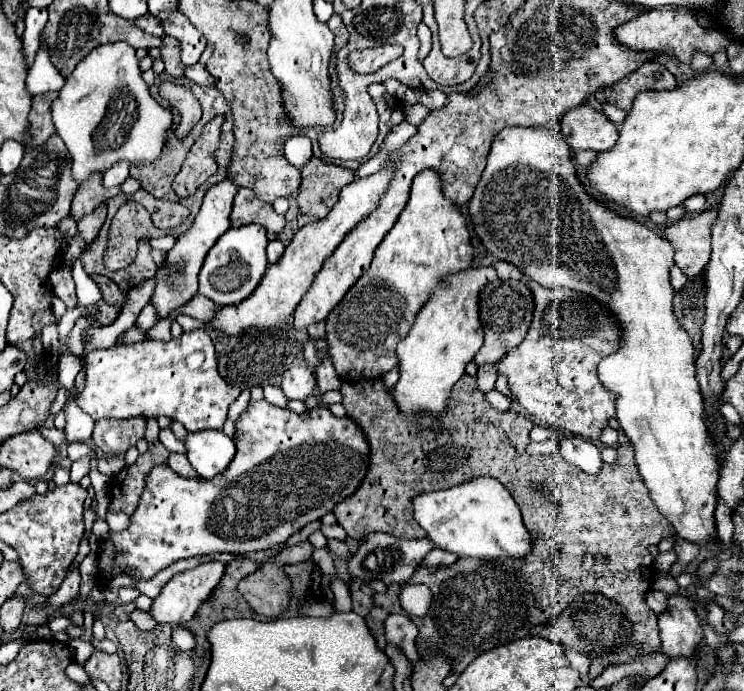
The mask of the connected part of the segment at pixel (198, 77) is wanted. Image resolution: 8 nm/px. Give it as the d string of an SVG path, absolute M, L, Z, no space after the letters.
M199 62L193 65L186 65L184 69L185 77L203 86L215 86L215 79Z

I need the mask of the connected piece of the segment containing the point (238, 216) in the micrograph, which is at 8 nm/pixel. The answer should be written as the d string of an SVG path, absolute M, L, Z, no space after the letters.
M245 187L237 191L231 211L231 227L241 227L249 223L259 223L271 233L279 233L285 227L285 217L277 215L271 205L255 199L255 193Z

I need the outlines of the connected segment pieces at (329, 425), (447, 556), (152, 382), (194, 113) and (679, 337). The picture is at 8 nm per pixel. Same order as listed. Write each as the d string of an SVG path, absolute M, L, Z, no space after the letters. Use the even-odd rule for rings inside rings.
M265 399L249 401L247 409L235 421L235 445L237 453L231 465L213 479L181 477L171 471L169 465L159 465L149 471L129 527L119 533L109 531L105 541L99 543L97 567L103 583L109 583L123 573L131 575L135 581L151 579L161 569L187 557L209 553L253 553L281 545L307 523L321 519L333 511L339 501L353 495L369 467L369 441L363 429L351 417L335 417L323 405L299 415L291 409L275 407ZM109 561L119 563L113 567Z
M433 549L433 551L423 559L423 563L429 565L429 567L439 567L439 565L449 567L449 565L453 565L457 559L459 559L459 555L455 555L455 553L449 553L449 551L443 551L443 549Z
M81 316L70 332L66 345L72 354L84 355L87 365L87 383L83 393L75 399L77 405L93 417L93 421L103 417L115 417L115 419L129 419L129 417L153 417L165 415L169 419L177 419L185 425L185 429L191 431L203 431L203 429L221 429L227 419L227 407L239 397L241 389L233 389L223 377L217 373L217 357L213 343L205 329L193 329L191 333L185 331L179 339L171 341L139 341L139 343L123 343L113 345L109 349L97 349L91 353L85 353L80 334L91 326L102 325L91 316Z
M163 81L159 87L159 95L163 99L167 99L171 103L171 107L175 107L181 115L179 125L173 129L173 133L183 139L201 119L201 105L195 99L195 95L183 87L183 85L175 85L171 81Z
M507 127L503 129L499 135L495 135L491 151L487 155L487 167L481 173L481 179L475 187L475 193L469 201L469 217L473 221L473 231L479 235L481 243L485 245L485 249L497 257L499 261L507 261L513 263L515 267L521 269L521 273L539 283L539 285L547 285L549 289L571 289L577 291L581 295L593 297L595 301L599 301L605 309L611 309L611 315L617 319L617 325L621 327L623 335L619 339L619 349L613 355L607 355L599 361L597 365L597 373L599 373L599 381L603 383L605 389L609 389L611 393L617 395L615 399L615 407L617 407L617 419L621 429L625 431L625 435L629 437L629 441L635 447L635 465L639 469L639 475L643 479L643 483L649 489L649 495L655 503L655 507L659 509L659 513L663 517L667 517L671 521L671 525L675 527L677 535L685 541L691 541L699 547L707 547L711 551L719 551L715 547L715 543L719 541L717 537L717 529L715 529L715 505L717 505L717 481L719 481L719 449L715 447L715 441L709 433L707 421L705 421L705 403L703 403L703 393L699 389L699 383L695 379L695 347L693 347L693 339L689 337L689 333L679 325L675 313L673 313L673 297L675 297L675 289L669 283L669 269L673 265L673 247L671 243L667 243L663 237L659 237L655 231L643 227L641 223L637 223L635 219L629 217L619 217L615 211L607 209L603 203L595 201L591 195L587 195L587 191L583 189L575 165L571 161L571 153L569 153L569 145L565 143L565 139L545 127L533 127L533 129L525 129L525 127Z

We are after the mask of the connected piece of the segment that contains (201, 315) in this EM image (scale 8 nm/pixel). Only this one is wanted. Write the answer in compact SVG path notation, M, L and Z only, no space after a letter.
M195 295L189 303L185 303L181 309L177 309L177 315L185 313L185 315L189 315L193 319L209 323L209 319L215 317L215 311L217 311L217 305L213 305L211 299L203 297L203 295Z

